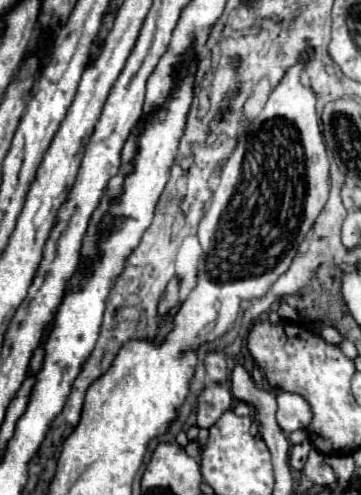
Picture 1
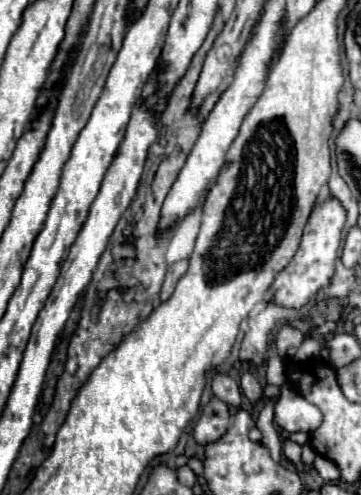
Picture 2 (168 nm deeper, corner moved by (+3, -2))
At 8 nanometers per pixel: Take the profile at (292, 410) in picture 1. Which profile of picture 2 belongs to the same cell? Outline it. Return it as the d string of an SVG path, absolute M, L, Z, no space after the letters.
M284 384L276 404L276 424L290 434L312 434L322 424L322 412L300 394L296 394L288 384Z

